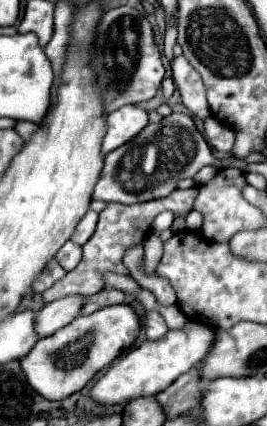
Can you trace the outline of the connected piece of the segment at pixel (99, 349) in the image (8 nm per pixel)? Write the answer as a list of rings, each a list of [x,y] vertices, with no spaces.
[[[128,303],[106,307],[106,309],[100,309],[100,311],[92,313],[92,315],[80,315],[70,325],[66,325],[64,329],[58,329],[54,335],[40,339],[34,345],[34,349],[20,359],[20,367],[22,367],[24,375],[26,375],[28,385],[38,395],[42,395],[48,401],[60,401],[60,399],[66,399],[72,393],[80,391],[100,369],[110,365],[124,349],[128,349],[134,343],[134,339],[138,337],[138,331],[140,331],[140,321],[138,321],[134,309]]]

